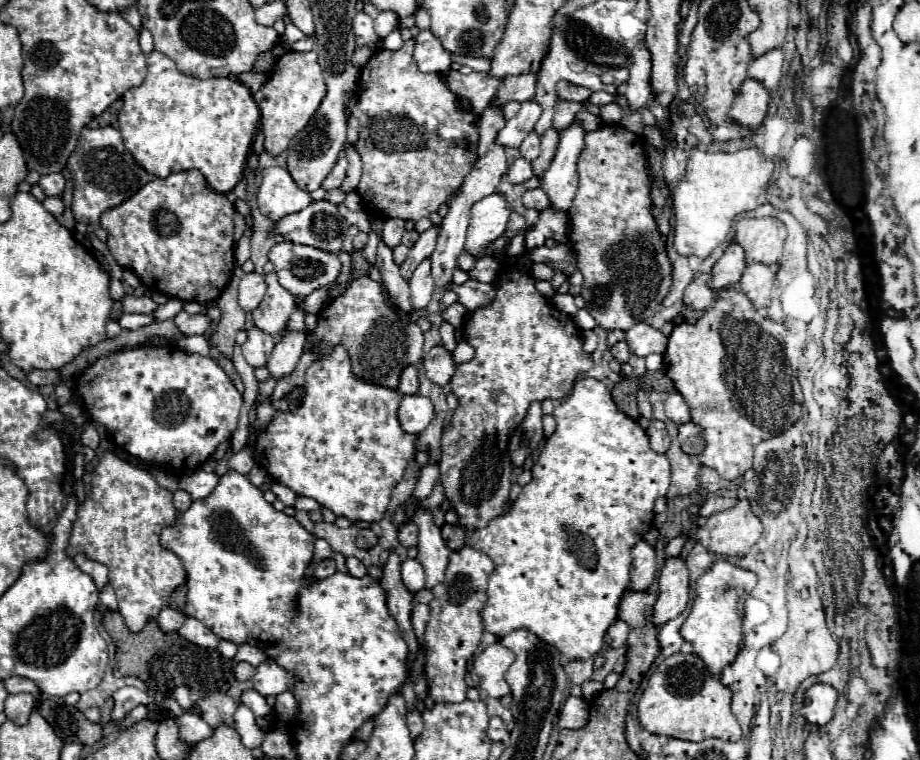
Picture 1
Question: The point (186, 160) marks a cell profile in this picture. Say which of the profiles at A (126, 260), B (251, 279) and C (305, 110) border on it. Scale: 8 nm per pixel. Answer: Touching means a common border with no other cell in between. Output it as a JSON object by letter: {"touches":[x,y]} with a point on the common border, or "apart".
{"A":{"touches":[188,170]},"B":"apart","C":{"touches":[258,108]}}

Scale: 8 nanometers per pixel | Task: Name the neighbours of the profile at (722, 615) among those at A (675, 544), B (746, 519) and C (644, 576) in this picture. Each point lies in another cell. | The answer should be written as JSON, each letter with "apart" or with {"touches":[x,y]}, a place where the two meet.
{"A":"apart","B":{"touches":[724,557]},"C":"apart"}

